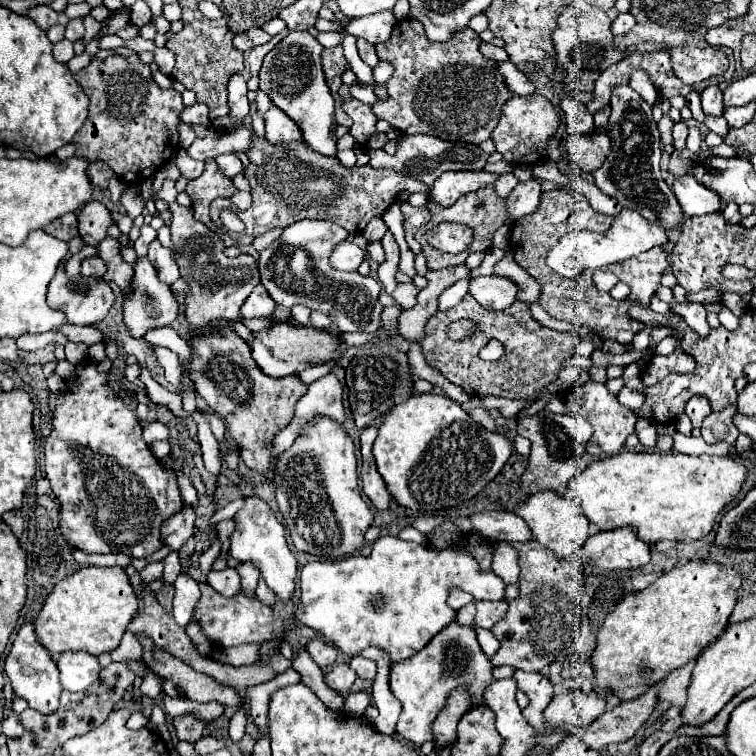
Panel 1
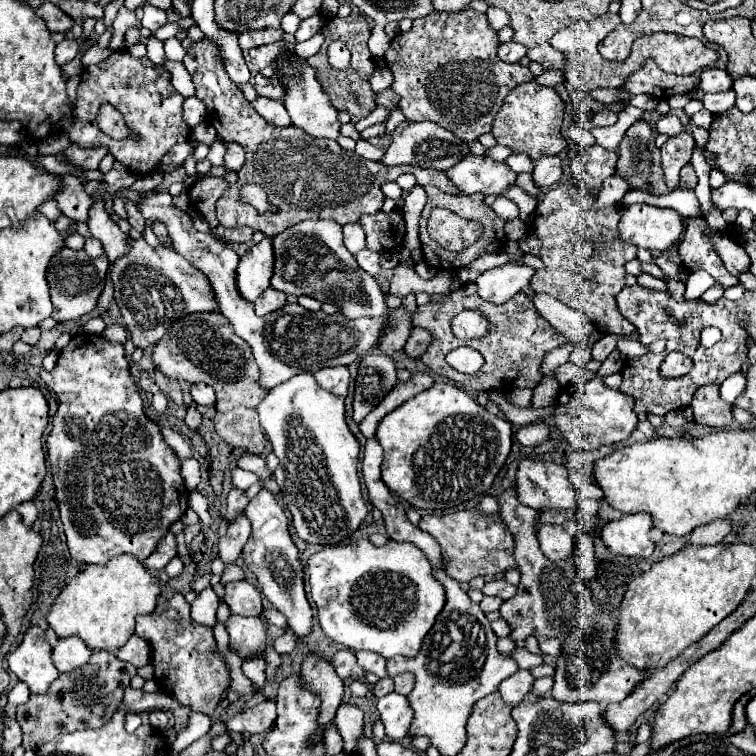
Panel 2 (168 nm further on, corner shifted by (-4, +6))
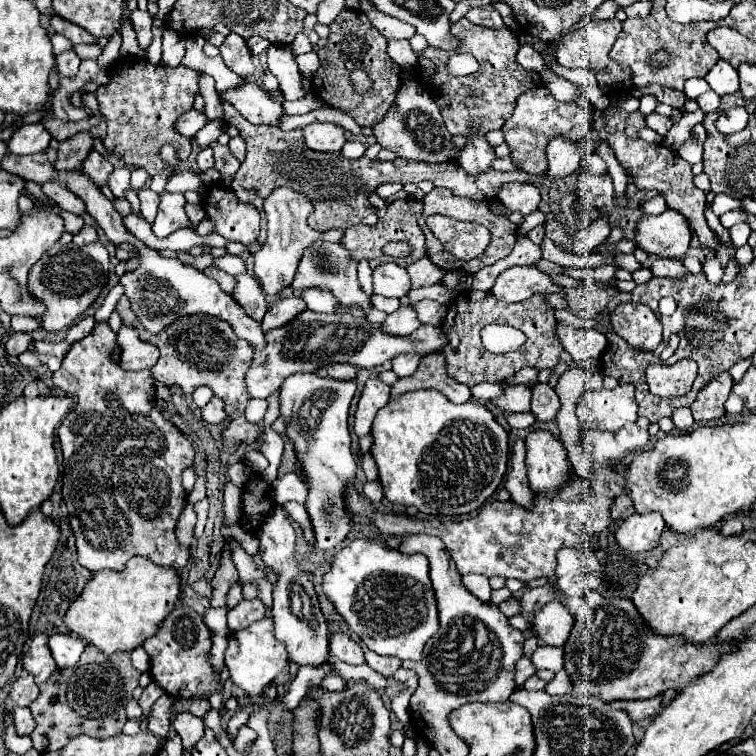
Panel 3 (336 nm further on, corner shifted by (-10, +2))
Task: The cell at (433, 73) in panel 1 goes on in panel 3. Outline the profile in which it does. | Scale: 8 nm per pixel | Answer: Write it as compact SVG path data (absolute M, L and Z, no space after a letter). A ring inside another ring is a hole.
M460 18L458 22L450 24L450 36L460 40L458 48L442 50L442 48L428 46L426 50L416 54L418 60L426 58L426 60L432 60L436 66L432 74L424 74L424 68L416 68L414 72L416 72L418 82L426 86L430 92L436 92L450 100L450 106L442 108L442 118L450 134L472 138L474 134L482 136L490 130L502 128L506 118L510 118L514 112L516 98L526 90L542 86L540 74L532 70L524 70L516 62L516 52L520 44L518 44L518 38L510 30L492 30L486 26L472 24L466 18ZM458 52L470 52L480 64L478 72L468 74L468 76L450 76L446 72L446 60Z

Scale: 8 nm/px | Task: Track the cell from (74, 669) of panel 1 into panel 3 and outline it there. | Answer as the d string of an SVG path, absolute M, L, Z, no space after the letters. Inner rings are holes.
M54 634L50 636L50 642L48 642L50 650L52 650L52 658L56 660L58 668L70 668L70 666L76 666L80 654L84 652L86 644L70 634Z

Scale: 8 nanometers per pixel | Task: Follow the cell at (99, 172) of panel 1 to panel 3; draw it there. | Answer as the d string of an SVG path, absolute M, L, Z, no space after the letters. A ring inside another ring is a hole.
M80 132L68 138L58 148L56 170L80 170L82 162L88 158L92 148L94 148L94 138L88 132Z

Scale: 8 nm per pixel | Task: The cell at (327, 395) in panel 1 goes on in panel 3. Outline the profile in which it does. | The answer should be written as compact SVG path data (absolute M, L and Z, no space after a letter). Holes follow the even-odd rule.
M330 364L326 368L320 368L318 376L334 378L334 380L354 380L356 378L356 368L350 366L350 364Z

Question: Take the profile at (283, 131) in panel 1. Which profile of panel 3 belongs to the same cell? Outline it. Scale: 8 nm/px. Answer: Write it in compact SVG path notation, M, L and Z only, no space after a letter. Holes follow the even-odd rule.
M242 84L240 88L226 90L220 96L234 104L234 108L252 124L278 126L284 118L282 104L272 100L268 92L260 90L256 84Z

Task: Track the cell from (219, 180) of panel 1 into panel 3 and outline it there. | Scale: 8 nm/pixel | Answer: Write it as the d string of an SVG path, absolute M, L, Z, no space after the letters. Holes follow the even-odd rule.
M214 184L202 198L202 208L214 224L214 232L226 240L252 244L260 234L260 214L250 204L238 204L234 192Z

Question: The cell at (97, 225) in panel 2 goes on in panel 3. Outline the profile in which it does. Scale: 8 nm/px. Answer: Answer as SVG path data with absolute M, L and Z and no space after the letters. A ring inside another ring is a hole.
M94 150L94 152L90 152L90 156L84 160L82 170L90 176L90 180L92 180L98 188L102 188L102 186L106 186L108 176L114 172L114 166L112 166L104 156L100 156L100 154Z

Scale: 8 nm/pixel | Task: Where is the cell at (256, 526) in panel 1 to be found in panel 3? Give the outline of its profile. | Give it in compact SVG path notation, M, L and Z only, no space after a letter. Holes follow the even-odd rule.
M274 506L274 510L264 518L256 532L260 540L260 558L266 568L278 574L274 582L274 636L286 644L290 660L300 666L318 666L326 662L328 656L328 624L318 606L318 596L314 584L308 580L308 574L300 570L296 560L296 532L290 524L290 518L282 510L282 506Z

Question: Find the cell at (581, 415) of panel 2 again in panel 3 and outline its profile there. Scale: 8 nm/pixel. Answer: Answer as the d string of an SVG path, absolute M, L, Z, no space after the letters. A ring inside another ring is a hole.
M618 384L614 390L588 392L576 408L582 428L618 432L622 426L636 422L638 402L632 384Z

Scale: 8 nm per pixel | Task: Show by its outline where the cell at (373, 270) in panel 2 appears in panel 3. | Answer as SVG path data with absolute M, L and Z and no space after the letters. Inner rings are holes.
M380 264L372 270L374 294L402 298L410 290L410 278L398 264Z

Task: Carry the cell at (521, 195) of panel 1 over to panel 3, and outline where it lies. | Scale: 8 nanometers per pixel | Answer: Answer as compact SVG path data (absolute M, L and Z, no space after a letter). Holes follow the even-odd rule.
M556 138L546 148L548 156L548 176L550 178L566 178L576 172L580 166L582 154L578 152L578 144L568 142L564 138Z

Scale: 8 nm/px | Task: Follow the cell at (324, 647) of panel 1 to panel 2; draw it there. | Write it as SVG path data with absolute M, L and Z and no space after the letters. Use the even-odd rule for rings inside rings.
M306 658L300 670L304 680L304 688L312 688L316 696L320 696L320 738L324 740L324 730L332 724L336 710L344 696L344 682L334 672L332 664L326 660Z

